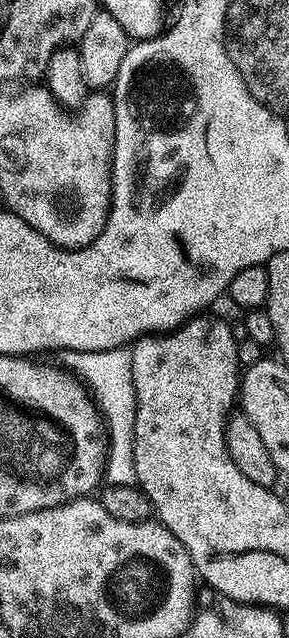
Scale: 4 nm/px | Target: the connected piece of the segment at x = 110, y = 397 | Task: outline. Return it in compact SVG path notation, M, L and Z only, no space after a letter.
M71 349L61 354L65 368L85 388L108 434L108 452L104 481L106 485L132 485L136 482L136 459L132 459L134 446L134 428L136 427L136 387L132 383L132 355L130 349L109 349L108 351L92 351L77 353Z

